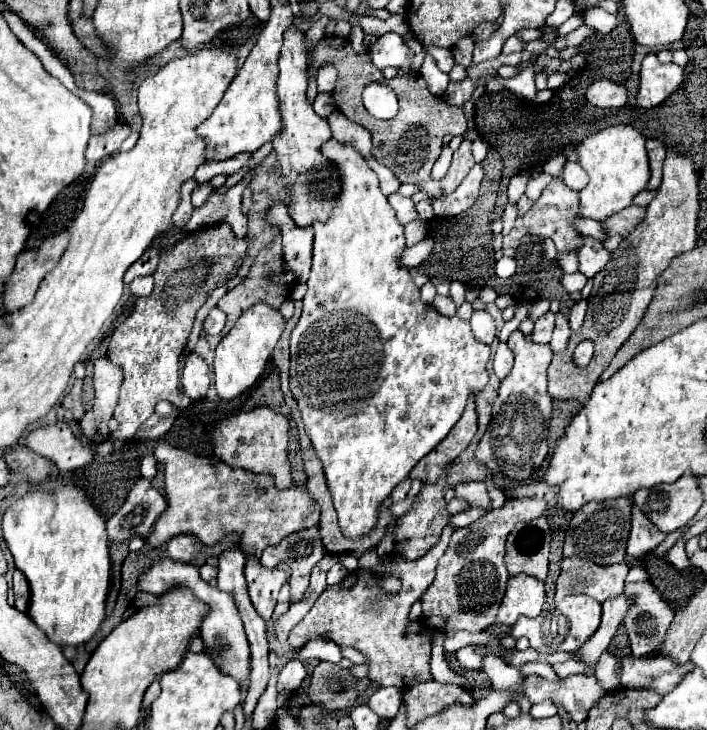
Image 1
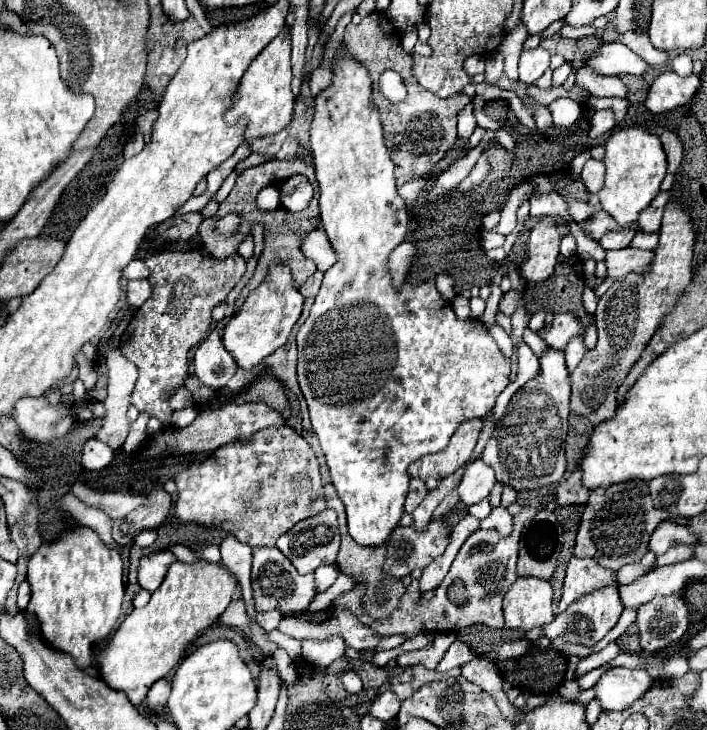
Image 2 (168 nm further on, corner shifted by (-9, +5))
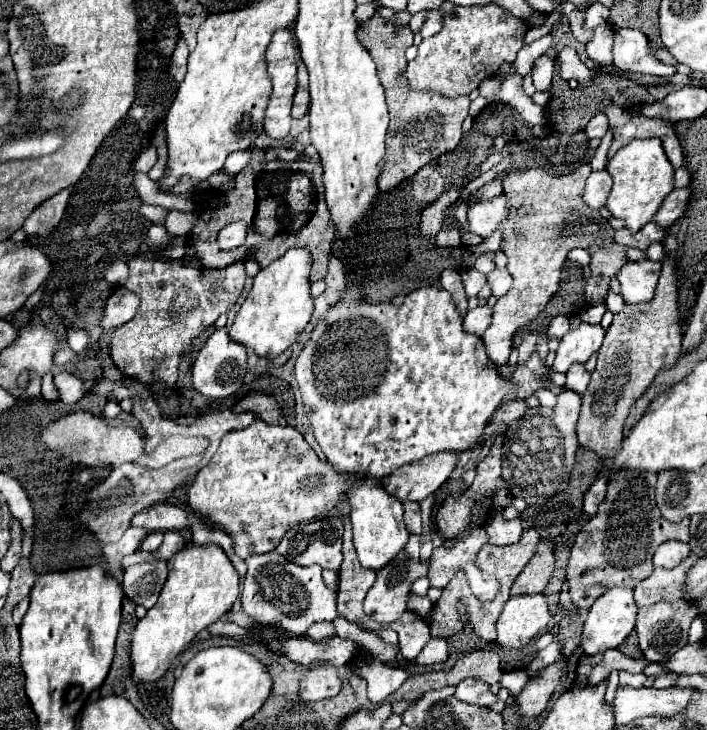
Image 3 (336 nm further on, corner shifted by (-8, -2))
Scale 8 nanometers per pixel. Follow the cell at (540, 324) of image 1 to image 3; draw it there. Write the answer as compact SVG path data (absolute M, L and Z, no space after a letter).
M578 324L576 328L570 328L562 338L560 346L556 350L556 358L552 364L554 372L566 372L572 362L586 362L594 352L598 352L604 338L602 326L592 324Z

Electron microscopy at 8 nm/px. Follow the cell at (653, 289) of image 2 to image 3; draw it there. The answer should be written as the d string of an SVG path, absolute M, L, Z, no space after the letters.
M664 256L660 280L654 300L646 304L626 304L622 312L614 314L606 330L602 348L598 350L598 364L592 380L582 394L582 410L576 424L578 442L594 450L602 460L612 456L622 444L622 426L630 406L650 386L660 368L672 366L682 350L680 314L678 314L678 278L674 260Z

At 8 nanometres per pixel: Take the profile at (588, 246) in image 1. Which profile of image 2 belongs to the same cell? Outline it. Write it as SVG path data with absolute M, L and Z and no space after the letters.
M619 249L619 251L607 251L607 277L621 279L629 273L647 273L647 269L653 263L655 253L653 251L641 251L641 249Z

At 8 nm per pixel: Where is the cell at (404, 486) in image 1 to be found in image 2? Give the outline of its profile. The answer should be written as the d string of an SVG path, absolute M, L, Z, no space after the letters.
M411 479L411 485L409 485L409 495L405 499L405 511L407 513L413 513L415 507L423 501L423 497L427 495L427 487L423 485L421 479Z

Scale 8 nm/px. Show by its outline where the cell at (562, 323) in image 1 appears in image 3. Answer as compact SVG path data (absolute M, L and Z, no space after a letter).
M572 364L570 370L566 372L566 388L578 394L584 394L588 382L590 382L590 372L584 368L584 364Z

